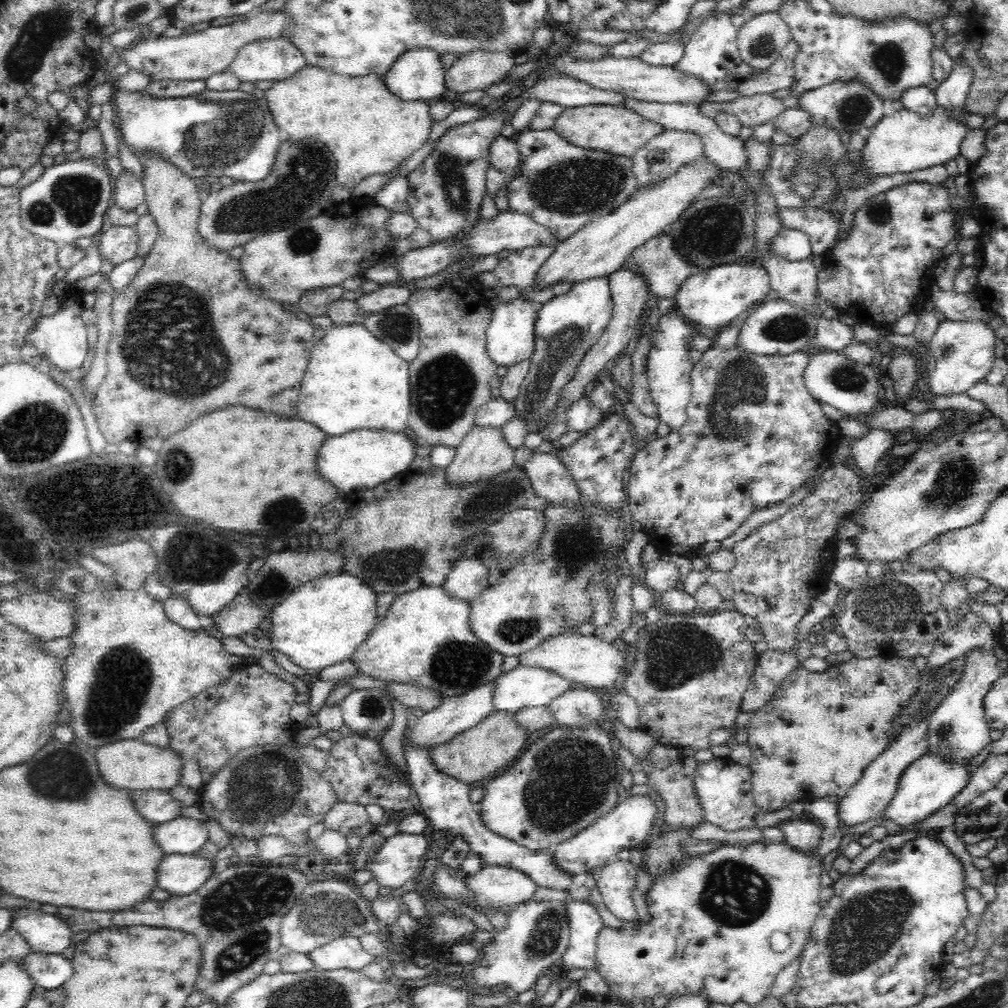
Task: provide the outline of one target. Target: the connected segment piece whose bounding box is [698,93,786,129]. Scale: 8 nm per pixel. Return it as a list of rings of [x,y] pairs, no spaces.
[[[756,94],[738,97],[733,101],[719,103],[702,103],[698,111],[704,116],[716,118],[720,112],[735,116],[742,126],[754,128],[766,124],[778,116],[786,107],[782,100],[768,94]]]

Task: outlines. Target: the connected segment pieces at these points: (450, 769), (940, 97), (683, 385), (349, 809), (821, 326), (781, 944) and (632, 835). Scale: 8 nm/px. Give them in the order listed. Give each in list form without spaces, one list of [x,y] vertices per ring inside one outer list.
[[[493,711],[472,728],[453,736],[452,740],[436,744],[429,753],[433,765],[442,774],[472,785],[496,770],[506,770],[524,750],[524,740],[529,733],[517,724],[512,712]]]
[[[961,57],[954,60],[952,70],[944,82],[940,82],[935,92],[937,106],[947,108],[949,112],[960,112],[965,108],[965,100],[973,81],[973,70]]]
[[[668,311],[668,313],[660,317],[658,330],[652,333],[652,349],[648,353],[647,380],[651,396],[656,405],[660,421],[667,424],[672,429],[672,432],[676,432],[685,424],[687,420],[687,406],[691,400],[690,374],[694,363],[690,360],[690,348],[687,346],[690,338],[692,338],[692,329],[684,323],[684,319],[673,311]]]
[[[338,801],[322,821],[325,830],[342,833],[346,838],[353,833],[363,838],[376,832],[370,825],[370,815],[361,804]]]
[[[824,316],[815,320],[816,332],[806,348],[827,349],[830,352],[844,350],[848,344],[855,342],[853,338],[853,328],[856,325],[848,326],[840,322],[837,318],[827,319]]]
[[[752,844],[742,847],[730,847],[724,845],[717,850],[712,850],[708,854],[702,856],[688,856],[688,860],[684,860],[684,864],[680,864],[675,868],[676,872],[668,876],[660,876],[660,880],[656,880],[652,884],[652,888],[646,894],[646,904],[650,913],[648,922],[636,921],[632,922],[632,926],[627,924],[625,929],[602,927],[597,936],[596,945],[596,968],[594,970],[600,973],[602,979],[606,980],[610,987],[609,999],[619,1000],[627,1004],[633,1004],[637,1001],[645,1001],[653,996],[665,996],[668,1000],[674,1000],[678,996],[684,994],[703,994],[713,1002],[720,1004],[736,1004],[736,1002],[744,1002],[751,1007],[758,1005],[761,1000],[768,996],[778,974],[787,968],[790,962],[797,956],[800,956],[804,948],[805,941],[808,940],[809,931],[817,918],[820,910],[820,892],[821,877],[823,872],[822,857],[806,856],[800,852],[793,850],[792,846],[784,844]]]
[[[653,792],[645,795],[628,794],[624,802],[617,804],[610,812],[598,818],[594,824],[588,825],[585,830],[562,842],[557,849],[553,849],[554,863],[558,863],[558,867],[564,869],[564,873],[581,879],[588,871],[614,859],[620,851],[638,848],[652,830],[652,824],[656,822],[655,798],[656,795]]]

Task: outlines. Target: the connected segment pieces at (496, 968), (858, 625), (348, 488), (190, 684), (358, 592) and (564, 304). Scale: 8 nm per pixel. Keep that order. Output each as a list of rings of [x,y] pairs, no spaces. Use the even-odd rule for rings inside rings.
[[[530,900],[518,904],[503,930],[494,933],[491,943],[480,948],[480,958],[470,974],[472,980],[478,986],[489,988],[492,994],[501,992],[498,984],[505,984],[518,994],[535,987],[544,970],[559,965],[559,960],[568,948],[570,933],[566,905]]]
[[[888,569],[880,576],[869,579],[866,584],[843,592],[841,600],[844,612],[836,618],[836,629],[848,641],[850,652],[858,658],[874,656],[910,658],[928,656],[937,641],[949,630],[948,612],[941,605],[943,583],[931,570],[909,569],[891,572]]]
[[[361,429],[348,432],[343,436],[327,437],[318,452],[316,466],[320,468],[320,476],[334,485],[341,494],[352,495],[355,492],[372,489],[390,480],[393,476],[407,472],[415,456],[418,444],[412,438],[406,437],[406,432],[396,433],[388,431],[376,431],[375,429]]]
[[[106,581],[105,588],[96,590],[79,591],[75,595],[68,597],[71,604],[75,606],[75,616],[77,616],[74,632],[70,637],[70,650],[66,658],[63,660],[63,696],[68,706],[70,706],[70,720],[67,725],[72,728],[75,740],[82,746],[90,746],[90,748],[98,748],[119,740],[139,739],[143,731],[154,724],[162,723],[164,718],[171,712],[173,708],[180,706],[184,701],[196,696],[198,692],[214,684],[220,684],[222,680],[228,680],[234,672],[240,672],[240,668],[244,668],[244,664],[254,664],[256,658],[254,656],[245,657],[241,655],[232,655],[222,647],[222,641],[218,638],[209,636],[202,628],[196,631],[188,631],[179,624],[172,622],[164,610],[163,603],[154,600],[143,588],[138,590],[126,590],[116,586],[113,581]]]
[[[326,573],[306,581],[270,610],[272,626],[267,635],[273,648],[285,654],[294,664],[300,665],[304,670],[320,671],[326,666],[351,659],[360,644],[368,640],[378,618],[376,595],[363,580],[351,573]]]
[[[604,277],[590,280],[582,280],[573,283],[572,288],[562,294],[551,298],[541,306],[538,306],[535,322],[535,350],[530,358],[530,366],[524,383],[520,388],[517,402],[514,404],[513,414],[525,424],[529,424],[529,430],[540,433],[548,424],[554,422],[556,417],[555,405],[560,402],[560,392],[564,392],[566,384],[575,376],[584,356],[588,354],[604,334],[613,315],[613,300],[609,289],[609,280]]]

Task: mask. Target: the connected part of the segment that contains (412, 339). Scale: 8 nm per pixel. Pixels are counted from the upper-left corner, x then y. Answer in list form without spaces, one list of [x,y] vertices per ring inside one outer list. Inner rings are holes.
[[[407,304],[385,308],[366,315],[363,325],[384,341],[402,361],[410,364],[420,349],[420,325]]]

